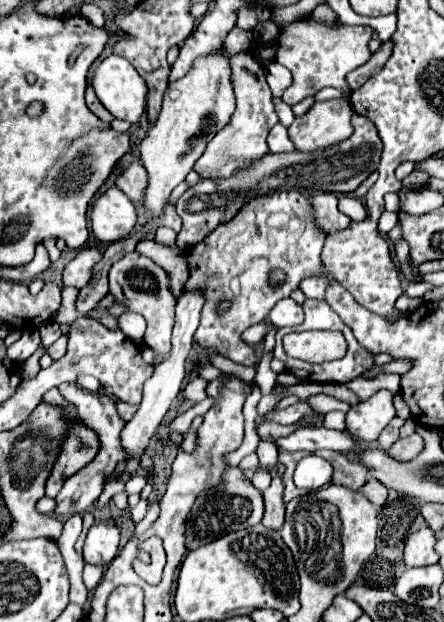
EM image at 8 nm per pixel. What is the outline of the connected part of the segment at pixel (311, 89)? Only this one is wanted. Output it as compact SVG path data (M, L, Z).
M304 18L283 28L279 36L277 61L291 71L293 81L284 92L282 100L289 106L294 106L306 96L314 96L326 86L348 90L346 74L370 58L368 42L372 40L372 34L374 30L368 26L348 26L340 20L328 24Z

